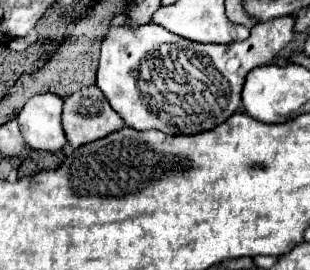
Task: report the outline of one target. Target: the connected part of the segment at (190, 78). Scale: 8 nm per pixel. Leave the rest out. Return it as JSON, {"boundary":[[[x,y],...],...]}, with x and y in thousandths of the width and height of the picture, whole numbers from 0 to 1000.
{"boundary":[[[948,59],[884,67],[871,81],[832,81],[806,141],[748,163],[645,163],[561,133],[503,89],[471,89],[458,104],[374,104],[361,96],[348,133],[323,170],[316,304],[310,319],[335,341],[355,393],[394,430],[400,459],[432,481],[516,481],[548,504],[581,496],[645,496],[729,452],[781,385],[781,319],[794,274],[826,244],[858,244],[877,215],[942,148],[948,133]]]}

